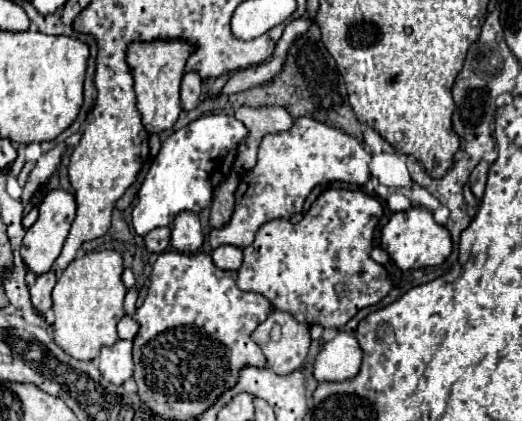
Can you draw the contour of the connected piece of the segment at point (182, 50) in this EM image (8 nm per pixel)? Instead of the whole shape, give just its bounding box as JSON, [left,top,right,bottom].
[126,38,196,132]

